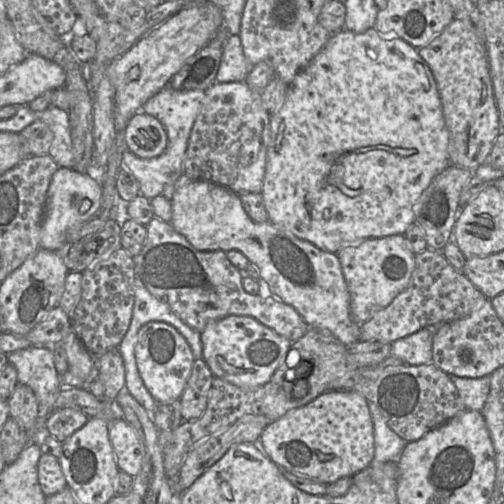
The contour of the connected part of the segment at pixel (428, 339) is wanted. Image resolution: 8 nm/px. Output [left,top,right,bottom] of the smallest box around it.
[391,328,434,365]

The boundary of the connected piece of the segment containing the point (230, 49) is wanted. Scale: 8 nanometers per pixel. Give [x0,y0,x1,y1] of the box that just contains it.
[216,35,248,83]

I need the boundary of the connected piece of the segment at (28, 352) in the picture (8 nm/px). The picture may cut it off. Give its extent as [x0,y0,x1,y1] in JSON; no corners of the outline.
[7,345,61,406]

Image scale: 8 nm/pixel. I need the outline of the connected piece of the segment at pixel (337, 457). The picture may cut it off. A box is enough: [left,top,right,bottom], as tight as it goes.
[258,390,374,485]

